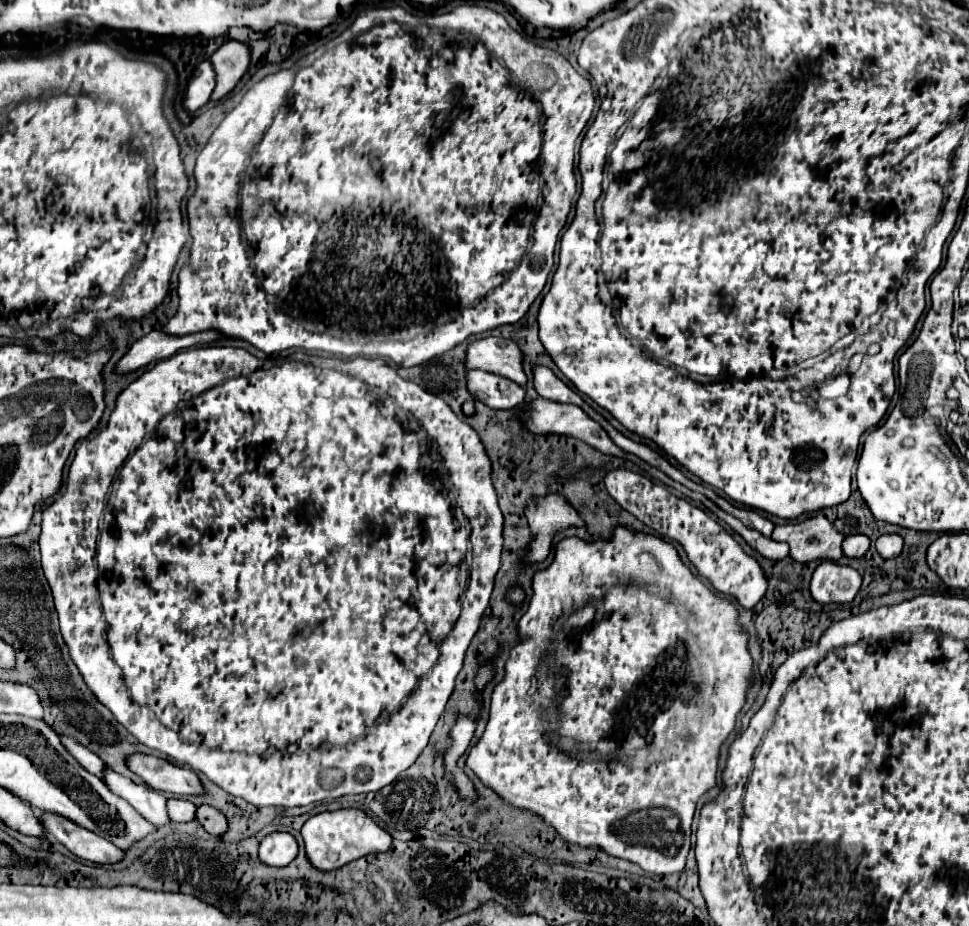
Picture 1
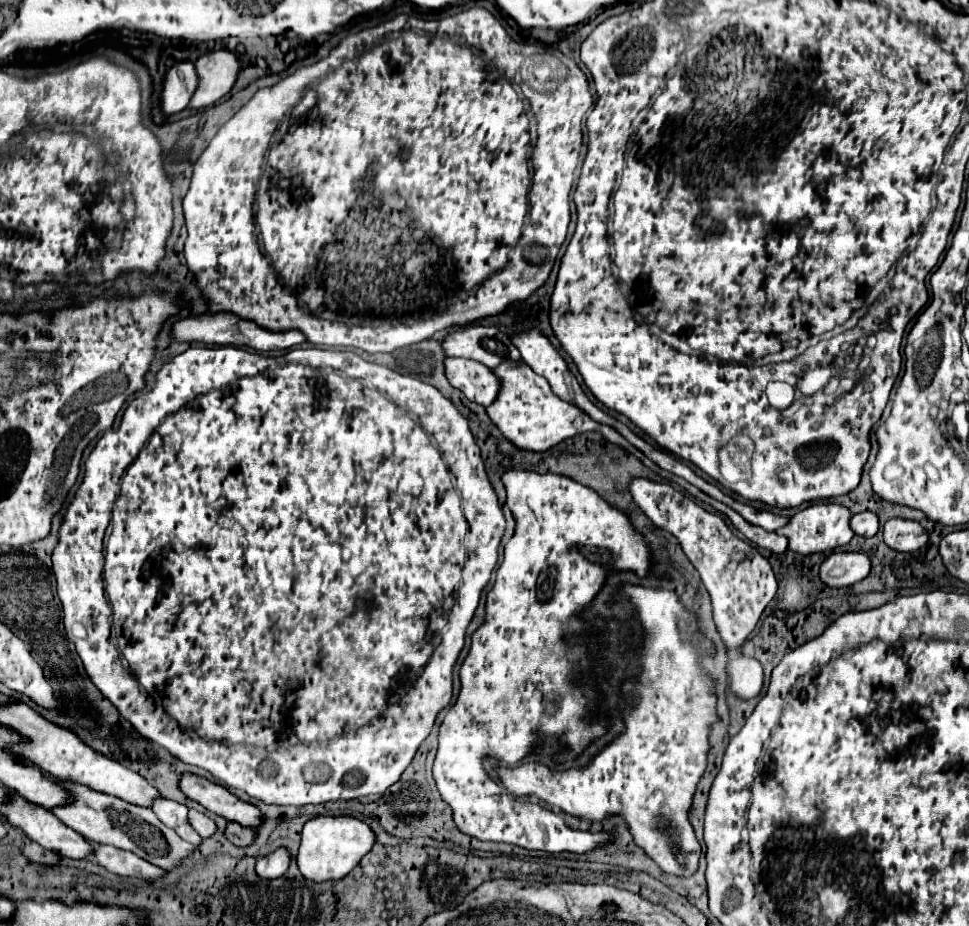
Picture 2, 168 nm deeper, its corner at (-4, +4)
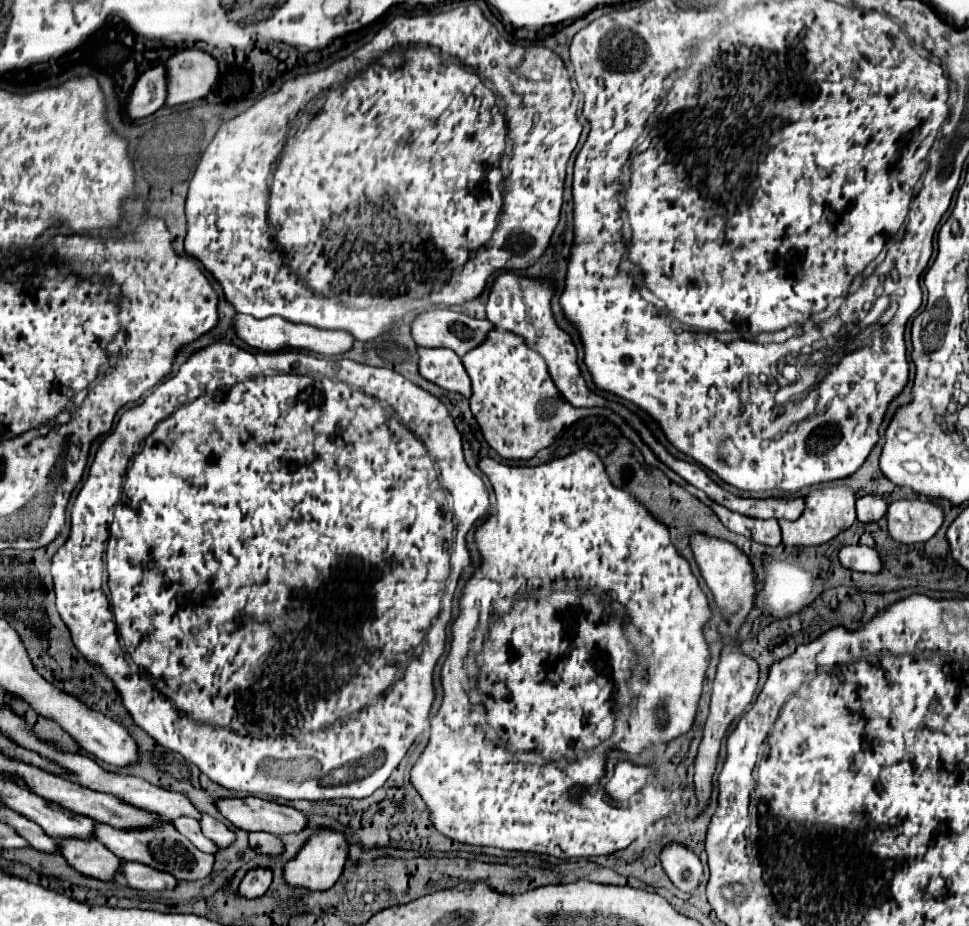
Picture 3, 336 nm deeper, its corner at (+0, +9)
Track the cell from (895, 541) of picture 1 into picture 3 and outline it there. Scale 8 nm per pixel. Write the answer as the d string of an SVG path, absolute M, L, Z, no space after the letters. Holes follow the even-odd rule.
M900 499L890 503L888 533L900 543L924 543L934 537L944 521L944 513L938 505L922 499Z

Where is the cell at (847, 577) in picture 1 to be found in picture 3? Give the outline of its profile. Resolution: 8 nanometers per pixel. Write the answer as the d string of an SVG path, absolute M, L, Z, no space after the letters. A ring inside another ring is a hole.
M846 545L840 549L838 559L842 567L862 571L862 573L876 573L882 569L878 551L866 545Z

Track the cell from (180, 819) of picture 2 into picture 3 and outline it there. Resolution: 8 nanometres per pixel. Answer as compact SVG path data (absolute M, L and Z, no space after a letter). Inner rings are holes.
M178 817L178 819L174 819L172 823L174 823L174 827L176 827L184 837L188 837L200 851L204 851L204 853L216 853L218 847L216 847L210 839L206 839L206 837L202 835L200 825L198 825L196 819L192 819L192 817Z

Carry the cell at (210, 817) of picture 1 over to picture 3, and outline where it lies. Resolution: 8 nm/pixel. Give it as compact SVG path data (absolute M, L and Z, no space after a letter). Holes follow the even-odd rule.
M248 833L248 839L250 839L250 847L256 853L264 853L264 855L278 855L278 853L282 853L282 841L276 839L274 835Z

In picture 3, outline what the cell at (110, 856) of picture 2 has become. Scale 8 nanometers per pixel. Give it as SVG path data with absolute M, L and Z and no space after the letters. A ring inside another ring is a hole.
M122 861L120 873L126 877L128 885L134 889L162 891L162 889L172 889L176 885L176 879L170 873L158 871L138 861Z

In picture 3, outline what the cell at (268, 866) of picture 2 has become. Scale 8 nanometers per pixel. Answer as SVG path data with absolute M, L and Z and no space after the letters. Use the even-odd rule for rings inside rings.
M254 867L242 879L242 883L238 887L238 893L244 895L244 897L260 897L260 895L266 893L270 883L272 883L272 869Z

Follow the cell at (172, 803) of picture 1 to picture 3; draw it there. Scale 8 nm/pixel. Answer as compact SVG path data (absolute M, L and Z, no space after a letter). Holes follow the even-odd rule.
M206 813L200 819L200 827L202 827L202 833L220 847L230 845L236 839L236 835L222 821L218 821L218 819L214 819L214 817L206 815Z

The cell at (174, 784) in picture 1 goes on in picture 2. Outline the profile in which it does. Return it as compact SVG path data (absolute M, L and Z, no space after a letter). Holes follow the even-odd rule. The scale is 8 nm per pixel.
M184 774L180 788L188 798L202 804L206 810L226 818L228 822L238 822L240 826L248 828L258 828L264 822L264 814L258 806L238 800L224 786L208 782L206 778Z

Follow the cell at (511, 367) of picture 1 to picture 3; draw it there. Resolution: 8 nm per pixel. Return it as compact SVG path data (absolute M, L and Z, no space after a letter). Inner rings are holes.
M436 307L432 311L426 311L412 323L412 337L420 347L432 347L432 349L448 347L460 357L464 357L468 351L480 347L488 339L490 331L494 331L494 325L490 321L472 319L472 317L464 315L464 313L452 311L448 307Z

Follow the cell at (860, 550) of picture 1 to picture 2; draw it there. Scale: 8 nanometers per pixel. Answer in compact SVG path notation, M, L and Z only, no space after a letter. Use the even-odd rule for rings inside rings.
M860 512L860 514L854 514L852 516L852 530L858 534L858 536L866 536L866 538L872 538L876 532L878 532L878 516L874 512Z

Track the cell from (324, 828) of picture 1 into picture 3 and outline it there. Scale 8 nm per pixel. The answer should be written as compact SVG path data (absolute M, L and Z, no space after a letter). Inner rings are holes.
M320 827L312 837L306 839L306 843L300 847L300 851L284 865L284 879L288 885L300 885L308 889L330 889L338 877L342 875L344 863L348 859L348 841L342 831Z

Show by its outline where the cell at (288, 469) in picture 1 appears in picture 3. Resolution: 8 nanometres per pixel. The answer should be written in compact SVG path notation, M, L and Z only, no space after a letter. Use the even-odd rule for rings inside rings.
M228 343L208 345L192 353L190 359L174 375L174 379L156 385L140 405L134 405L120 415L114 431L110 431L102 439L90 465L88 479L72 505L70 537L64 547L60 547L52 557L56 607L62 621L70 629L76 649L112 679L122 705L132 715L134 723L152 739L156 739L162 747L180 753L186 761L192 761L218 785L246 791L248 795L268 795L286 801L322 801L340 797L362 799L372 795L388 781L390 773L398 767L414 739L426 727L432 703L436 699L432 667L436 667L436 661L444 653L446 628L452 621L454 592L458 584L456 580L472 564L466 547L466 535L478 519L488 515L490 499L484 481L468 467L462 449L462 435L458 433L446 405L440 399L390 369L378 369L350 361L352 377L348 377L348 383L342 383L336 381L336 377L312 373L312 361L304 361L308 357L302 355L298 361L298 355L300 353L260 355ZM260 373L272 373L272 377L264 377ZM170 413L172 417L168 417ZM132 453L136 455L132 457ZM120 481L124 481L122 495ZM116 497L120 497L118 503ZM110 509L112 529L108 537ZM106 539L106 571L110 597L102 591L102 553ZM440 599L442 608L439 615L436 615L436 603L440 605ZM432 619L435 619L433 623ZM126 657L130 659L130 663L136 665L136 669L126 663ZM392 685L394 689L390 689ZM302 757L310 757L316 761L312 767L308 767L306 761L294 763Z

